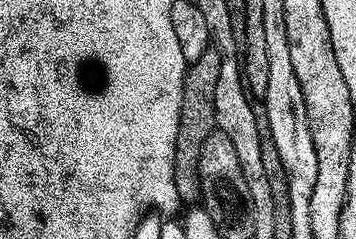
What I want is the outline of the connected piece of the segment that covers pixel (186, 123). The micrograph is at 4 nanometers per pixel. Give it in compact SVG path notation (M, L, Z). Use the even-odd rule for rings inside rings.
M212 46L205 50L205 54L201 54L201 58L197 58L197 62L188 64L187 73L183 75L181 96L184 97L184 102L181 104L179 125L177 126L177 142L175 143L175 181L177 182L177 194L179 195L180 201L187 206L198 205L203 198L201 194L201 178L199 177L201 146L205 146L205 138L209 138L209 134L216 131L213 97L215 91L217 91L217 77L220 74L221 54L218 48Z

